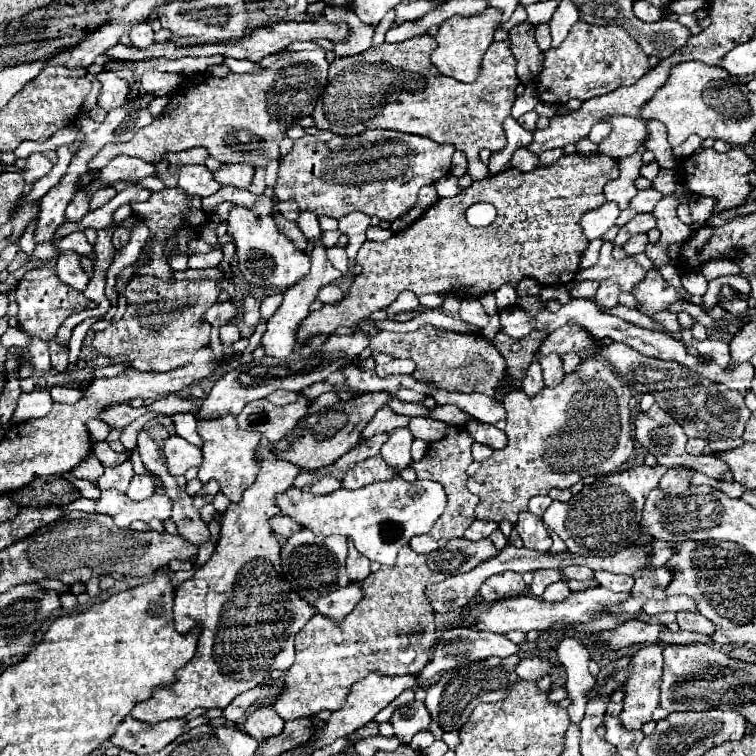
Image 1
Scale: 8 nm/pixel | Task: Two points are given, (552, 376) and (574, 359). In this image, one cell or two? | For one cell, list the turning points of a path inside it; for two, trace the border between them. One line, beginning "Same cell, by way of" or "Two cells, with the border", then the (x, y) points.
Two cells, with the border (561, 355), (562, 367), (566, 375)

